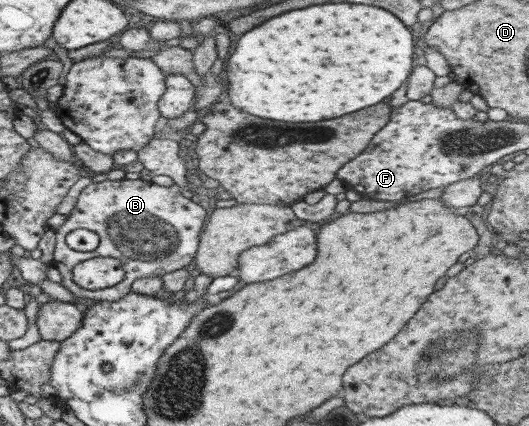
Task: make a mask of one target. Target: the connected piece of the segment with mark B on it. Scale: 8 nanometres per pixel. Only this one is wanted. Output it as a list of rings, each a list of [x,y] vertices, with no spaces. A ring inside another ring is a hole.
[[[104,180],[104,182],[91,183],[86,186],[81,192],[72,210],[66,215],[64,223],[55,232],[54,253],[52,261],[49,264],[55,268],[61,276],[60,284],[74,296],[89,298],[90,300],[106,300],[106,302],[116,302],[120,300],[124,294],[128,294],[131,290],[131,284],[137,278],[154,276],[161,277],[164,274],[174,272],[174,270],[184,269],[191,260],[195,258],[198,246],[198,234],[205,224],[205,219],[208,217],[208,210],[200,207],[198,203],[184,198],[180,194],[180,188],[174,184],[168,188],[158,186],[151,182],[143,182],[142,180]],[[76,228],[86,228],[92,230],[98,235],[98,245],[92,252],[76,252],[71,250],[64,243],[64,236],[71,230]],[[95,257],[108,257],[116,260],[121,260],[121,266],[124,270],[124,278],[118,284],[105,288],[106,290],[90,291],[80,288],[72,281],[72,270],[76,264],[82,263],[87,259]]]

